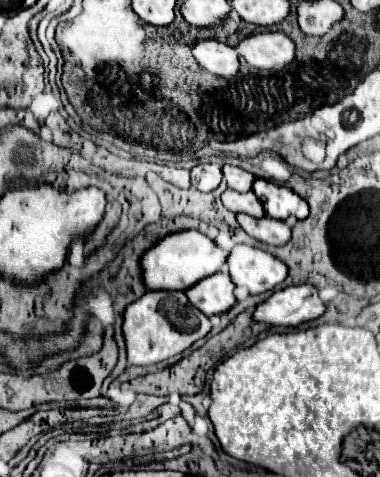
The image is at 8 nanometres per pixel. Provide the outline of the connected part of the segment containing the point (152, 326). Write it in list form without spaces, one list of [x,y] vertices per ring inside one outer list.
[[[145,292],[139,300],[131,302],[123,314],[123,338],[127,344],[127,362],[131,366],[157,364],[161,360],[181,354],[193,342],[197,342],[199,338],[205,338],[209,330],[211,330],[211,324],[207,320],[207,316],[203,316],[203,312],[199,312],[195,306],[191,306],[183,292]]]

